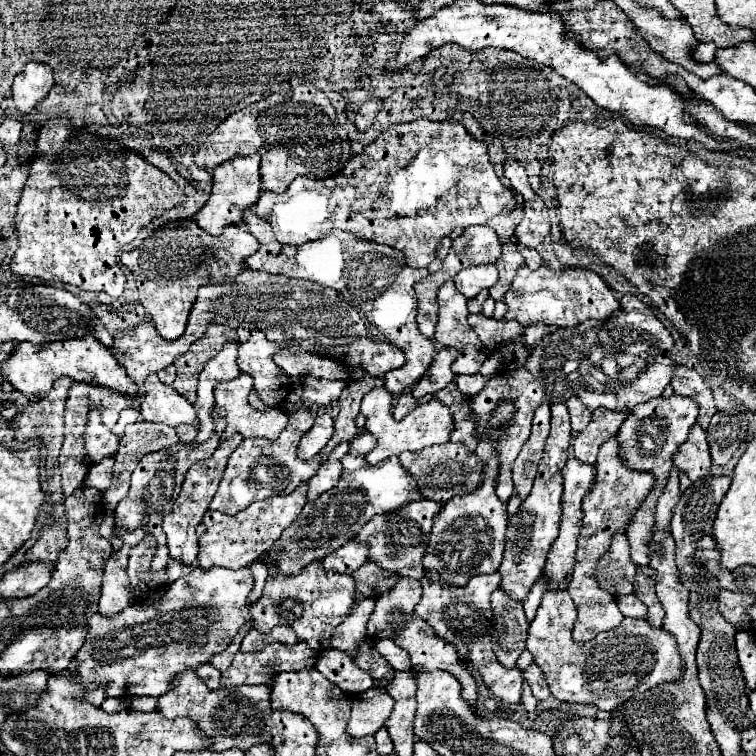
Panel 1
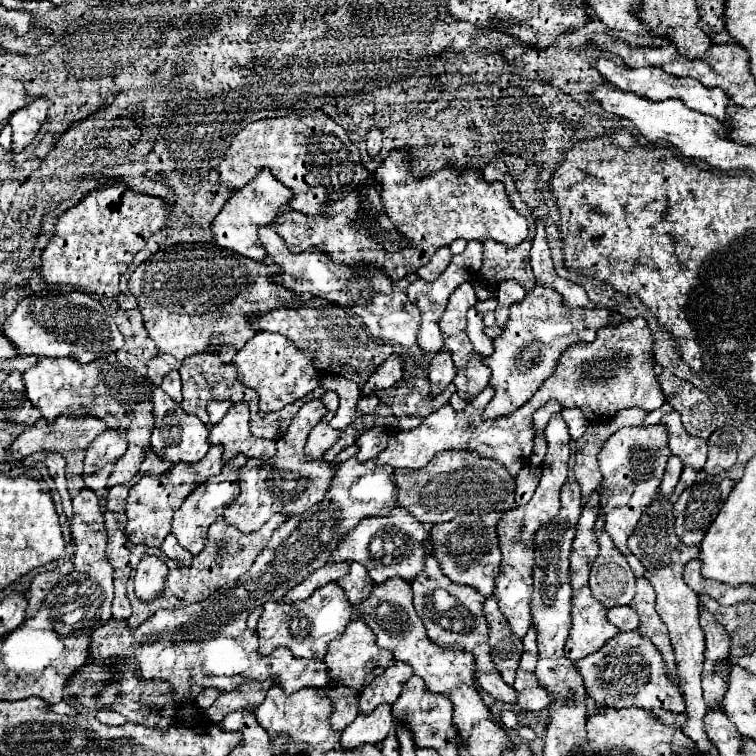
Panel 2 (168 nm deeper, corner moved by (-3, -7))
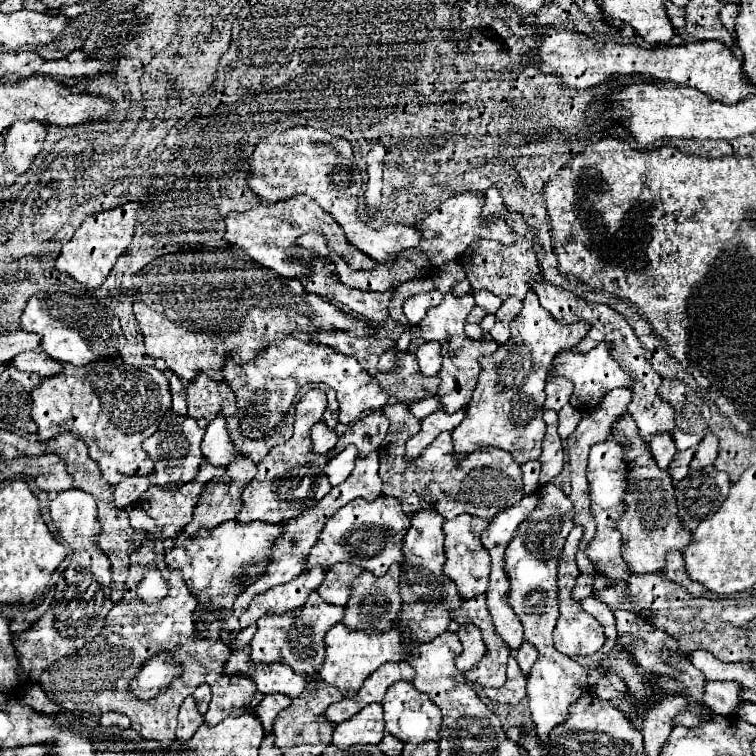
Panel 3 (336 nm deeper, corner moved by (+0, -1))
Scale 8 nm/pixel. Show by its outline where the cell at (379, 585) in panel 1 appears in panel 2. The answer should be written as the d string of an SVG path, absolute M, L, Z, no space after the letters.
M350 563L348 575L340 577L336 583L344 589L348 601L354 607L360 605L370 595L372 587L374 587L374 581L368 577L368 571L360 563Z

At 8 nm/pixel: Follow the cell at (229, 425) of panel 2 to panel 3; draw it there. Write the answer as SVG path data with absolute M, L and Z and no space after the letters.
M217 415L205 431L205 437L201 441L201 451L207 457L207 461L215 467L227 467L231 461L237 459L247 459L231 441L227 425L225 425L225 417Z

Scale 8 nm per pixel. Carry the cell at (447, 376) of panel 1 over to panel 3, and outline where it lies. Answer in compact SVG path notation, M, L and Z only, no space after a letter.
M429 341L429 343L423 343L419 349L417 349L417 361L419 361L419 367L421 367L421 373L427 375L427 377L435 377L439 375L441 371L441 343L439 341Z

